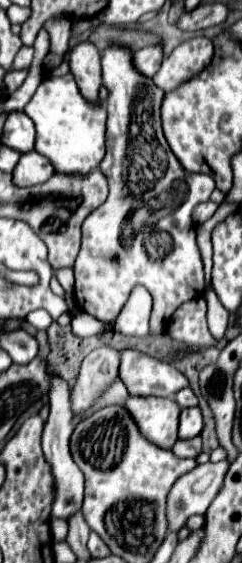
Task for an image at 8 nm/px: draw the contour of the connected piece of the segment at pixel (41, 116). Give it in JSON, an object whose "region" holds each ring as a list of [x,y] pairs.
{"region":[[[71,73],[43,81],[23,109],[37,127],[35,151],[45,155],[57,173],[89,173],[97,169],[105,155],[105,107],[103,103],[85,101]]]}

